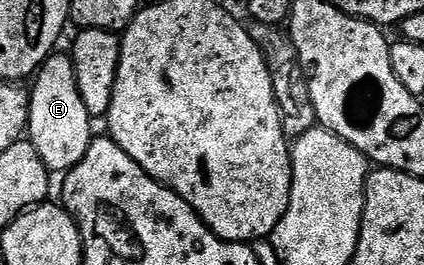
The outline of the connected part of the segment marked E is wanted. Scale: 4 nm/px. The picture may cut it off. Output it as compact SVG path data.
M71 55L47 56L31 84L27 139L31 140L34 150L38 150L49 173L67 174L74 166L78 166L78 162L82 162L82 158L86 158L86 150L90 150L94 139L93 121L86 110L86 102L82 102L82 94L78 94L78 82Z

